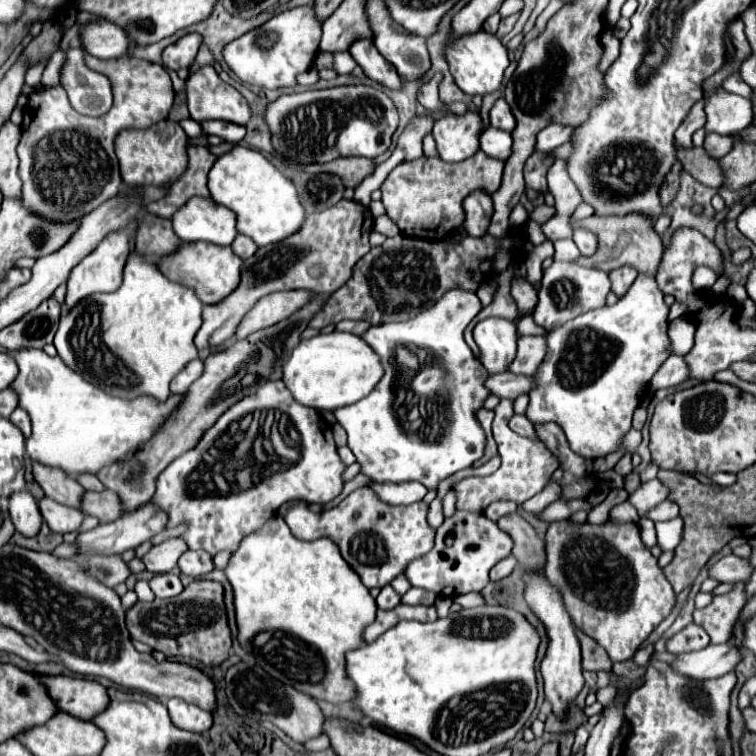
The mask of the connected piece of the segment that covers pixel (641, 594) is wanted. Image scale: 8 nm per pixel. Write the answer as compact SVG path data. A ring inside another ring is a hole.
M550 523L546 533L546 577L560 587L574 625L604 647L614 663L630 659L676 603L672 585L642 545L634 523Z

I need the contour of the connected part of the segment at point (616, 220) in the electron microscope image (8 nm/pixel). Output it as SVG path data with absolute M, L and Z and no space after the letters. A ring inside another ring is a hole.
M636 213L624 216L610 215L606 218L592 215L586 221L572 221L572 227L578 227L578 225L594 231L599 240L598 250L592 255L592 259L582 259L582 261L578 261L580 265L596 267L602 271L612 271L612 269L630 265L638 273L644 273L650 277L656 275L664 249L662 249L662 241L660 241L658 233L654 231L654 225L646 217L636 215ZM610 237L612 237L612 241L610 241Z

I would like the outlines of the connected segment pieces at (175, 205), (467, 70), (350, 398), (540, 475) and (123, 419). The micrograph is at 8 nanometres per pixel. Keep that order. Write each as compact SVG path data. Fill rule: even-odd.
M190 145L188 157L190 157L190 163L188 163L186 173L180 177L180 181L176 181L172 185L172 189L160 201L148 203L146 211L170 219L188 199L192 199L192 197L208 199L210 197L210 191L206 185L208 171L212 169L212 165L216 163L218 157L214 153L210 153L210 149L206 145Z
M478 31L474 35L464 35L454 41L446 49L446 61L450 65L450 73L456 81L456 85L468 93L468 95L488 95L502 87L504 81L504 69L508 67L508 53L506 47L496 39L496 35L490 35L486 31Z
M340 331L302 339L292 351L290 359L282 365L282 381L292 397L298 403L318 411L334 411L338 407L364 399L376 387L380 377L382 365L378 361L378 355L364 341L360 341L358 335Z
M500 399L500 403L494 409L496 417L494 417L492 431L494 431L494 439L498 443L498 453L502 457L502 465L488 477L468 477L468 479L462 479L458 485L454 485L454 489L458 493L456 507L462 511L484 511L490 503L500 501L500 499L512 499L520 505L520 503L528 501L530 497L534 497L536 493L540 493L546 487L550 475L560 465L558 457L546 447L544 441L520 437L518 433L514 433L508 427L508 419L514 415L512 405L514 405L512 399Z
M20 349L12 355L18 363L18 377L12 383L12 389L20 395L20 407L28 411L32 419L32 437L26 441L28 455L44 465L64 469L68 475L76 473L98 473L100 469L120 461L130 449L150 441L158 433L174 409L184 401L184 395L170 395L166 401L156 401L154 397L136 397L124 401L122 397L112 397L100 387L84 381L76 371L60 361L60 357L48 357L42 349Z

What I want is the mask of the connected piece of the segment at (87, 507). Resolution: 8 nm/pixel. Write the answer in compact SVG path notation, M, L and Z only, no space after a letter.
M86 491L82 501L80 501L80 507L86 515L94 515L100 519L100 523L108 523L108 521L114 521L120 517L122 513L122 505L120 505L120 499L116 497L116 493L112 491Z

